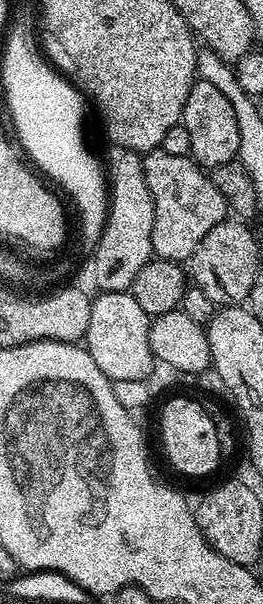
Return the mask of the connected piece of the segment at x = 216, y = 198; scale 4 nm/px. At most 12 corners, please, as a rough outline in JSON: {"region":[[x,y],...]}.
{"region":[[143,153],[153,253],[191,261],[228,204],[191,155]]}

